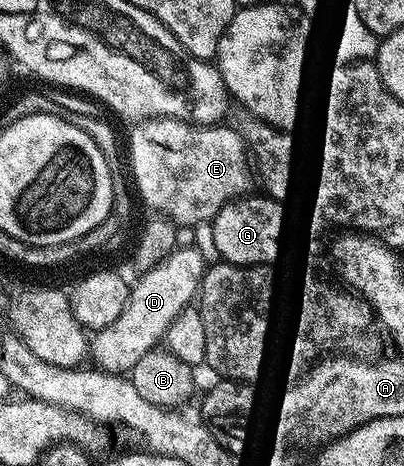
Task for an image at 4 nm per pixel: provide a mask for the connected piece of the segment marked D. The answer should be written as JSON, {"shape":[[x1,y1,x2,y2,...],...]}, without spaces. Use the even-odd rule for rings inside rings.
{"shape":[[175,247,162,260,145,270,142,278,130,285,128,303,124,311,120,311,116,323,93,334,93,364,103,373,129,374,130,368,159,344,157,341,164,333,167,334,176,315,180,315,195,300,198,287,202,284,202,262,204,256,197,247]]}

